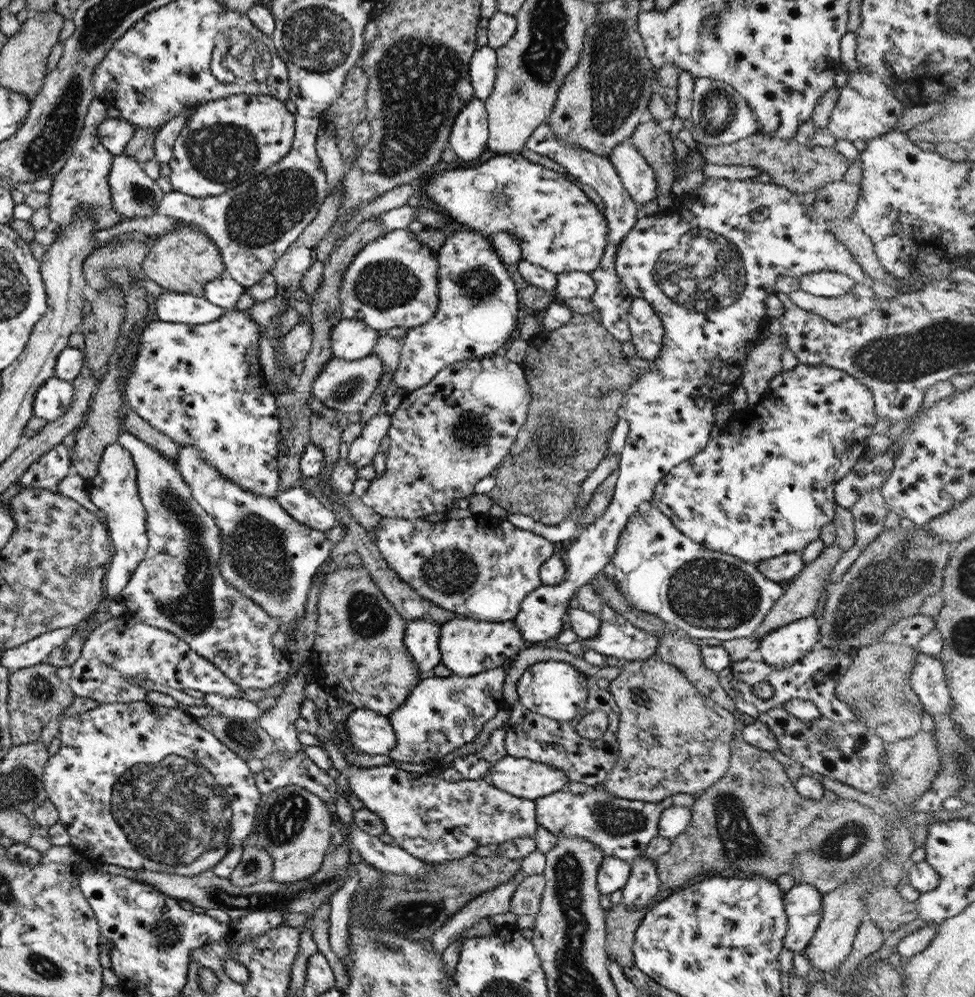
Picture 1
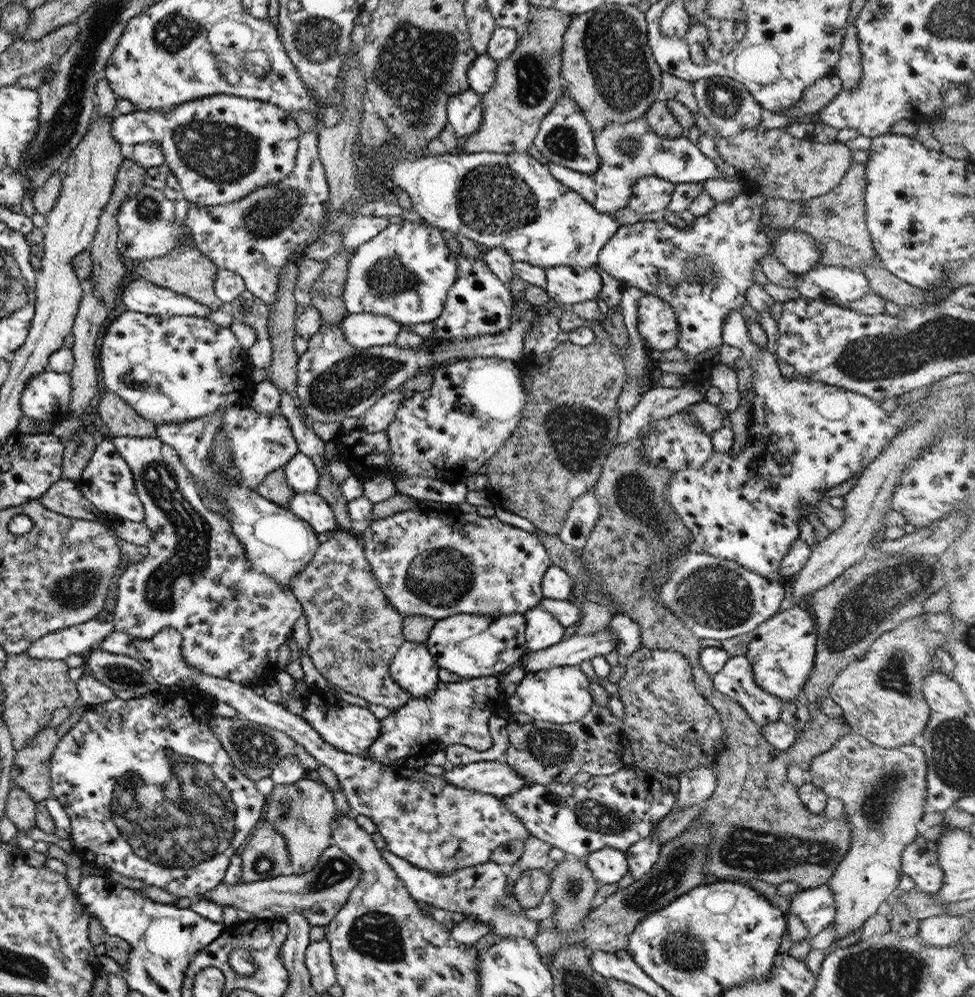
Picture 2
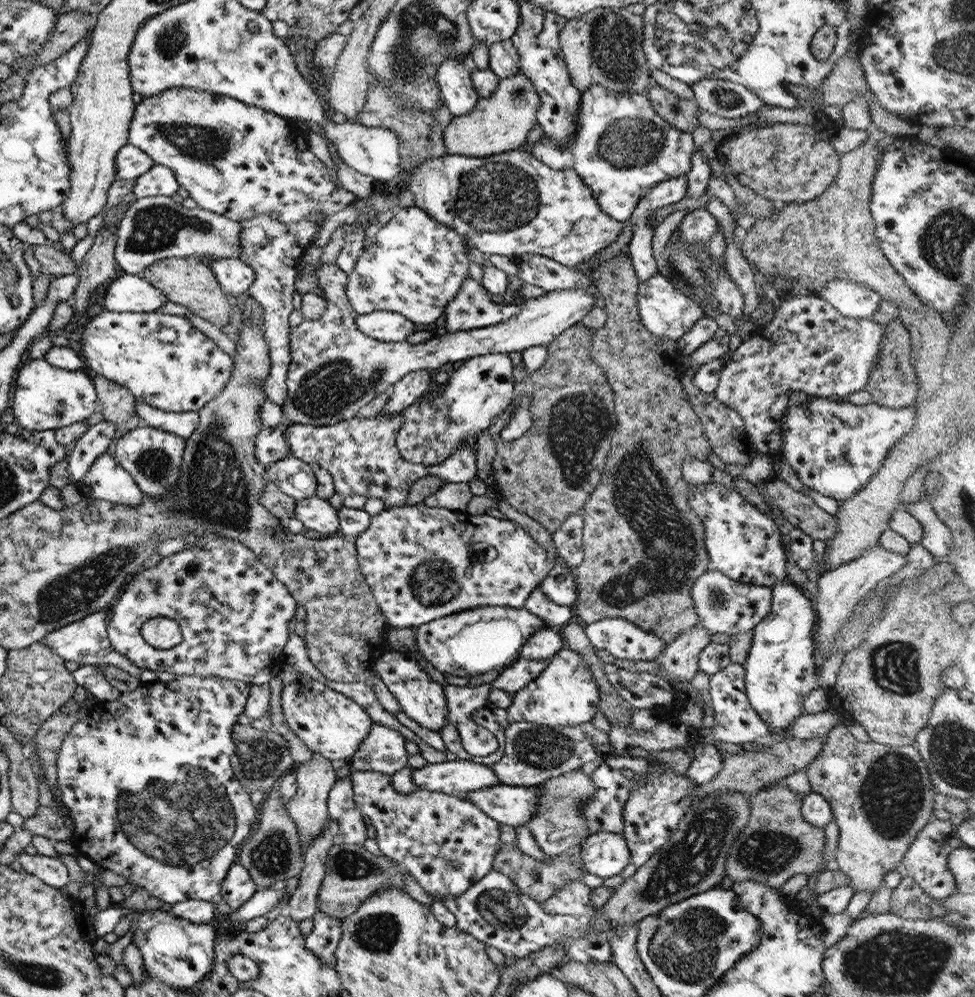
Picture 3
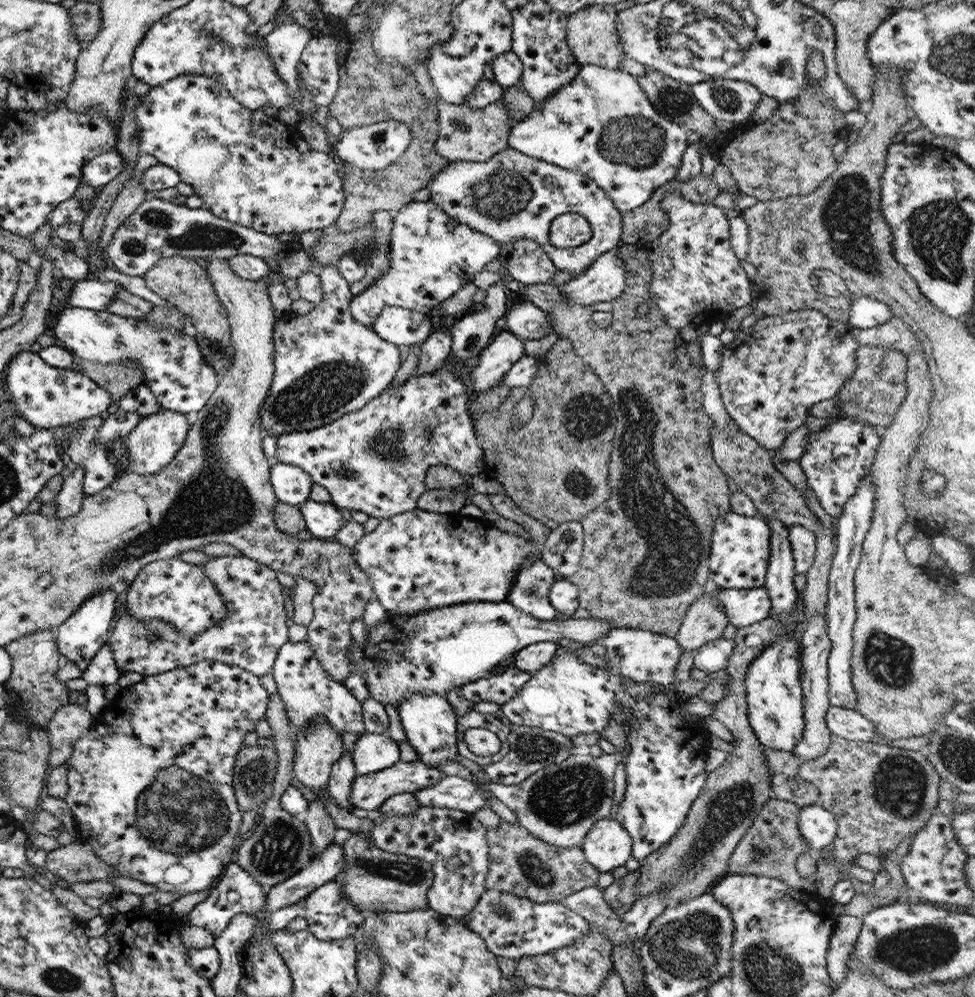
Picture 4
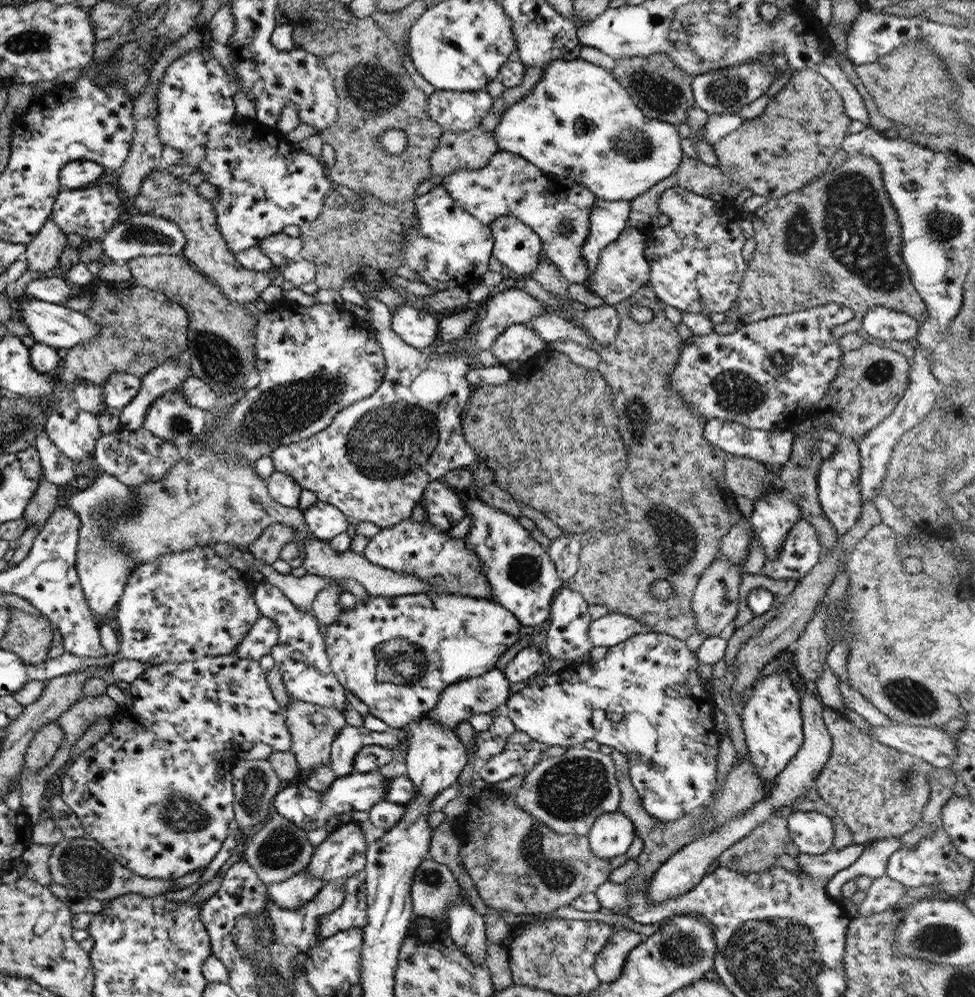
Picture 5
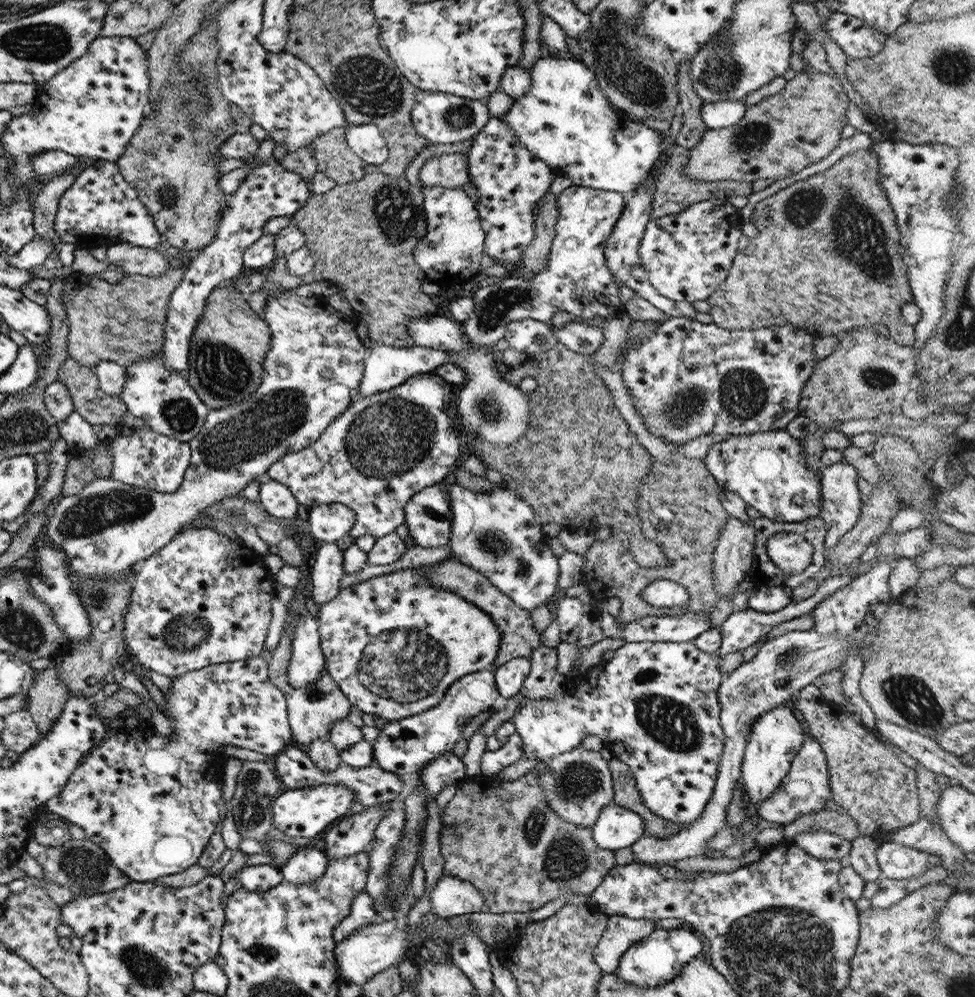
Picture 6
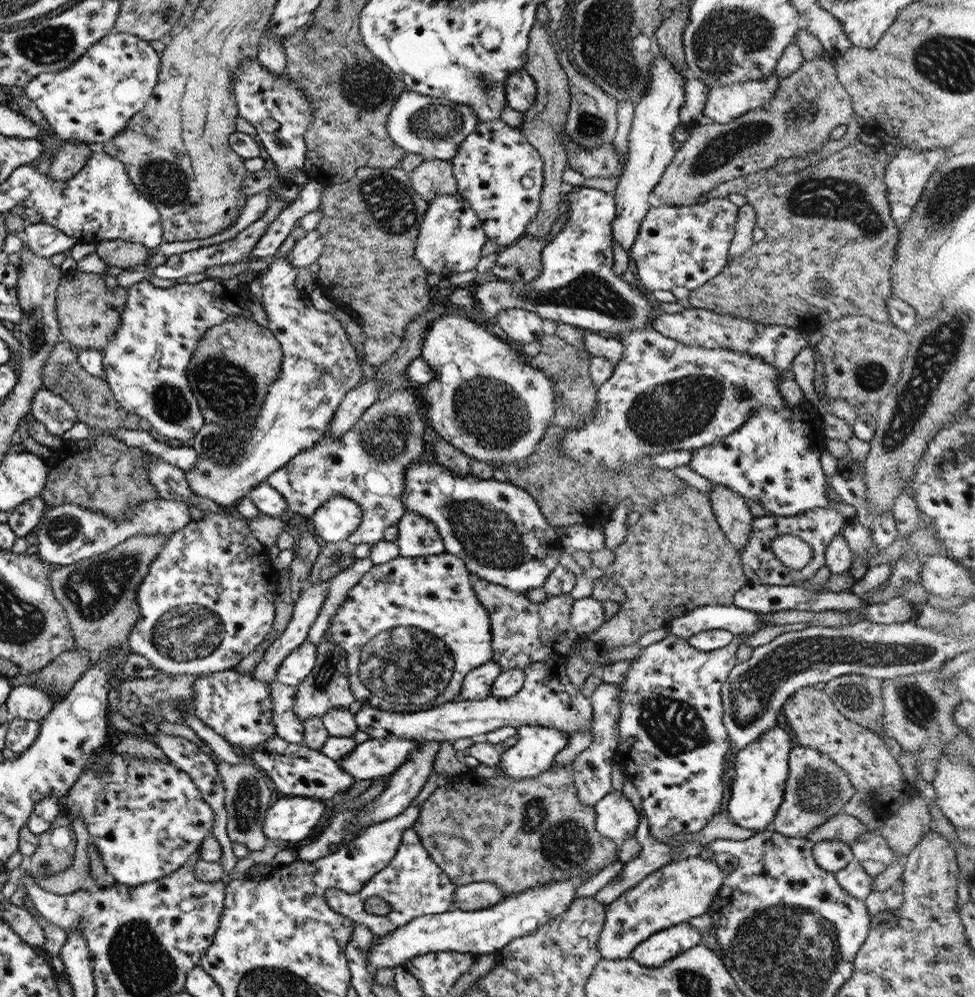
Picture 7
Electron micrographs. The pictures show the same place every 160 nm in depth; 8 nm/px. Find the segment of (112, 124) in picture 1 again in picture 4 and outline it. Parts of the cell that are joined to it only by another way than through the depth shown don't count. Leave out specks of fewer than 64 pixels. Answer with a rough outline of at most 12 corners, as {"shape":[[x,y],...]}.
{"shape":[[180,74],[140,154],[266,235],[333,224],[340,167],[296,127]]}

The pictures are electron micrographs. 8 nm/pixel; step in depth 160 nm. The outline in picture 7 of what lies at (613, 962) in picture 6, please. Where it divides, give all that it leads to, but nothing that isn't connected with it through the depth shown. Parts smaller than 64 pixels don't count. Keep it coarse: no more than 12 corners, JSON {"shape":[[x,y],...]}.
{"shape":[[707,855],[660,866],[605,906],[600,958],[705,913]]}

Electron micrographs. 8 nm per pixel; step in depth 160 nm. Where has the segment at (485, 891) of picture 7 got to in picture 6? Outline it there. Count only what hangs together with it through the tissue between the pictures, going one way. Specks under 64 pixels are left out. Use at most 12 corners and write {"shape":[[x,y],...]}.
{"shape":[[437,879],[431,912],[441,918],[485,910],[471,883]]}

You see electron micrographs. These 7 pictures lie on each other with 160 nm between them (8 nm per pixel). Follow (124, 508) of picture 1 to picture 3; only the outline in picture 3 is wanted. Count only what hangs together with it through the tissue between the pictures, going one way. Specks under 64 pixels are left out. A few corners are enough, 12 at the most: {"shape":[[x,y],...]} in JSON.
{"shape":[[107,452],[77,489],[83,498],[136,508],[143,499],[131,476]]}

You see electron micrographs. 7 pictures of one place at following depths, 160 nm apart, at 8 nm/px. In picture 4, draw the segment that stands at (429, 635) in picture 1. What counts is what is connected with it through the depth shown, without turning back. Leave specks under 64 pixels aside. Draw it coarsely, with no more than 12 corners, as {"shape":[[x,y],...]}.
{"shape":[[412,692],[396,707],[406,741],[431,768],[457,756],[443,696]]}

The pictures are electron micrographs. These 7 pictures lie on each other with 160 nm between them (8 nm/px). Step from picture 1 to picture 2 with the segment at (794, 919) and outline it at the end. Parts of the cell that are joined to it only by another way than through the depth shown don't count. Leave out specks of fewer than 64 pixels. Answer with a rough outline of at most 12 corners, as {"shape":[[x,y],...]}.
{"shape":[[830,888],[797,891],[788,910],[812,937],[832,922]]}

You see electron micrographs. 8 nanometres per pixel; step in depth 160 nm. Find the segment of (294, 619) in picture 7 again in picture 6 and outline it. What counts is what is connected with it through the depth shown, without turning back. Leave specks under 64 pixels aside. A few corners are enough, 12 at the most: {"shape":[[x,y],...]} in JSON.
{"shape":[[325,543],[309,566],[309,597],[320,606],[340,589],[342,552]]}

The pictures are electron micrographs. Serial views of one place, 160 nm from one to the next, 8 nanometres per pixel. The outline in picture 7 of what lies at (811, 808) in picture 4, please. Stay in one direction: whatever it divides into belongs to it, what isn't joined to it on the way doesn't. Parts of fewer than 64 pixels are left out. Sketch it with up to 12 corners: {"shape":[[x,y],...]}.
{"shape":[[813,843],[818,868],[833,873],[854,860],[850,845]]}

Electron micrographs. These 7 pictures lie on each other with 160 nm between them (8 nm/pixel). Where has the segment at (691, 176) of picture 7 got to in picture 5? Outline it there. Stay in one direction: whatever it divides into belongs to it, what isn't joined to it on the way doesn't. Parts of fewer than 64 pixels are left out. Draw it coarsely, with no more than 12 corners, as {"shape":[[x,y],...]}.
{"shape":[[795,71],[758,117],[712,144],[766,197],[825,172],[850,118],[829,82]]}

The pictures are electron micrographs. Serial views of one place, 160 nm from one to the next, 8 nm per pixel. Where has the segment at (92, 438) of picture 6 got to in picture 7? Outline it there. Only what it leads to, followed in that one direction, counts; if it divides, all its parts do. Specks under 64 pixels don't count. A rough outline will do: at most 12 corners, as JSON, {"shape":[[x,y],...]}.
{"shape":[[43,387],[27,414],[60,437],[76,422],[75,411]]}

